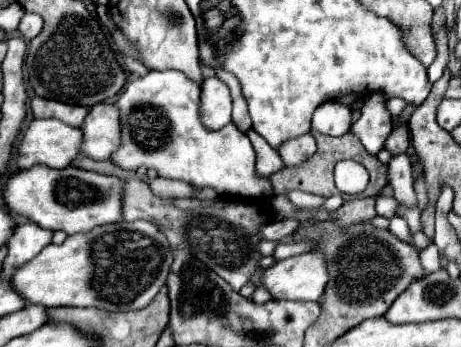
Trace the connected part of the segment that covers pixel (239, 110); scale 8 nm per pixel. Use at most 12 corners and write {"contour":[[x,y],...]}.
{"contour":[[216,70],[232,94],[232,124],[248,132],[250,116],[240,84],[232,74]]}

